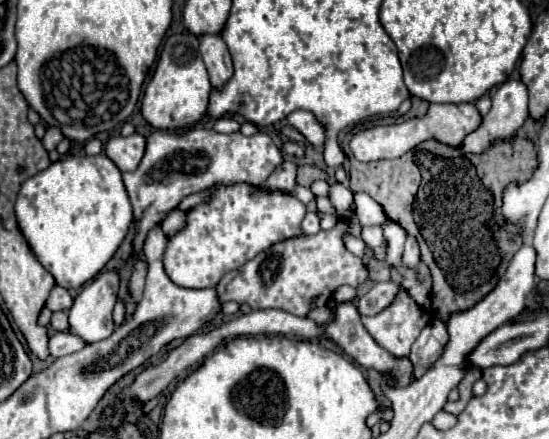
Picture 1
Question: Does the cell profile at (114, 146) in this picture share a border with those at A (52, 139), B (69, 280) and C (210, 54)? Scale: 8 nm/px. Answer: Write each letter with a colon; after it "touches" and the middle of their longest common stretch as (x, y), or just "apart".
A: apart
B: touches (113, 162)
C: apart

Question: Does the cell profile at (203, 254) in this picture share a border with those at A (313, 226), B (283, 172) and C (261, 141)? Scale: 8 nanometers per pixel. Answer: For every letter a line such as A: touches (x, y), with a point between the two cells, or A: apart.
A: touches (302, 222)
B: touches (275, 189)
C: touches (234, 183)

